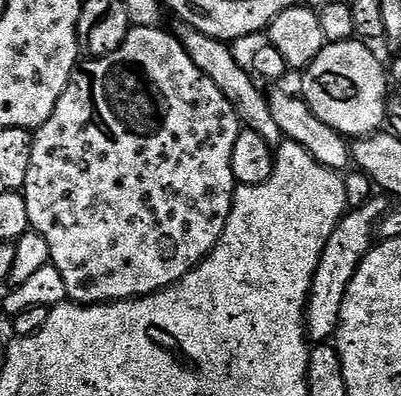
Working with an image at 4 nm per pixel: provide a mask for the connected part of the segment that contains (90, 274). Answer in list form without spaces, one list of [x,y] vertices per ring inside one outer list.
[[[133,26],[128,32],[126,41],[101,59],[85,58],[72,72],[70,81],[58,97],[58,105],[54,105],[54,113],[50,113],[50,121],[42,125],[32,136],[34,153],[30,157],[30,170],[26,172],[26,185],[23,197],[26,210],[30,212],[30,228],[46,237],[46,245],[50,245],[51,266],[62,273],[62,281],[66,281],[68,299],[74,303],[91,305],[94,303],[117,303],[120,299],[138,299],[142,295],[152,295],[155,291],[166,289],[177,283],[186,273],[193,271],[202,260],[220,243],[224,235],[226,221],[230,217],[232,199],[238,186],[232,168],[234,157],[234,141],[238,141],[242,130],[240,116],[230,105],[230,101],[190,61],[190,53],[180,44],[171,30],[164,31],[163,26]]]

